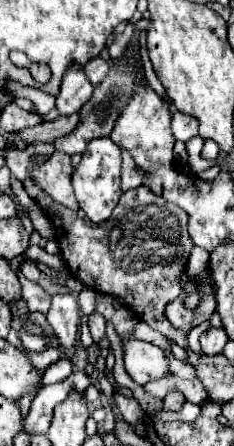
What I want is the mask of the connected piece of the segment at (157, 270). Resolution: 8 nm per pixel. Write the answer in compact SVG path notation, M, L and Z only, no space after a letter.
M24 180L24 188L48 214L62 258L78 282L102 294L122 298L124 306L136 310L140 320L148 322L166 338L178 342L178 346L188 346L186 336L174 330L164 318L164 306L180 294L180 272L194 246L188 234L188 214L180 206L154 196L146 186L140 186L122 194L118 206L106 222L94 224L52 200L34 182Z

